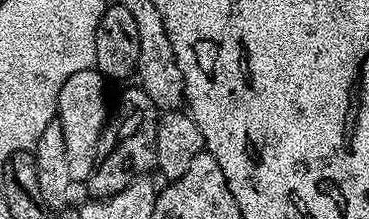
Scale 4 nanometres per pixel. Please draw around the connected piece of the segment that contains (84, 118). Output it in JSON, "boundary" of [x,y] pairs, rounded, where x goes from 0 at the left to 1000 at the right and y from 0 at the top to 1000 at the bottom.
{"boundary":[[[225,324],[201,333],[201,352],[179,352],[179,388],[168,388],[163,434],[152,447],[157,553],[168,571],[168,626],[179,626],[179,735],[190,767],[190,808],[201,826],[233,826],[244,808],[249,767],[260,758],[260,685],[271,658],[271,616],[282,603],[282,571],[298,521],[298,452],[282,438],[287,365],[268,324]]]}

